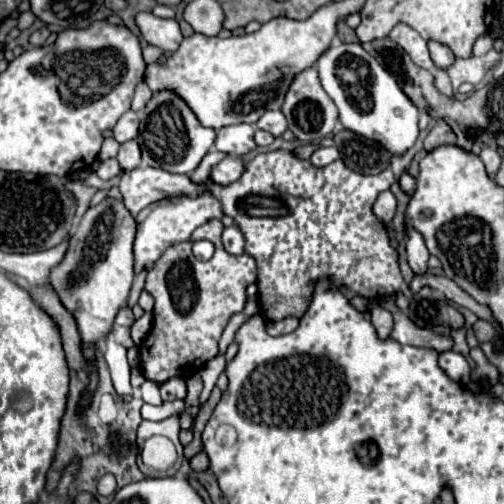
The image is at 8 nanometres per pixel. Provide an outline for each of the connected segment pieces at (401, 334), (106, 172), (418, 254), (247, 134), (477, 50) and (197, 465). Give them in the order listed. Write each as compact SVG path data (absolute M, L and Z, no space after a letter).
M395 296L385 297L381 300L380 305L390 311L393 315L393 332L391 338L401 342L401 344L411 344L411 346L425 346L433 348L437 352L445 352L453 348L453 338L437 334L429 328L419 328L413 324L413 320L399 310L395 305Z
M117 158L103 160L103 162L101 162L101 166L97 168L97 176L99 176L99 178L103 178L103 180L111 180L111 178L119 176L121 172L123 172L123 170L121 170L121 166L119 166Z
M409 230L407 232L407 240L405 240L405 246L407 246L407 258L409 258L409 266L413 268L415 274L423 274L427 272L427 260L429 260L429 252L425 248L425 240L419 232L415 230Z
M235 124L217 130L217 140L215 148L225 154L237 154L243 156L251 150L255 150L255 140L253 140L255 128L251 124Z
M488 33L480 36L473 45L473 54L475 56L481 56L487 53L491 48L493 48L493 42L493 39Z
M205 452L195 454L189 464L191 464L191 470L195 470L195 472L205 472L205 470L209 470L209 458L207 458Z

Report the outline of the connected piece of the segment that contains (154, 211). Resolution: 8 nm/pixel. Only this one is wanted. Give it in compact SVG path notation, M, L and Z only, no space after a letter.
M203 192L195 198L191 196L179 196L179 198L163 198L157 200L155 204L149 204L147 208L143 208L137 216L137 236L135 236L135 246L133 246L133 256L135 256L135 274L143 272L143 270L151 270L155 260L159 260L159 256L173 244L179 242L187 242L191 240L191 232L195 228L199 228L201 224L209 222L211 218L221 220L225 214L221 210L219 200L211 194L211 192Z

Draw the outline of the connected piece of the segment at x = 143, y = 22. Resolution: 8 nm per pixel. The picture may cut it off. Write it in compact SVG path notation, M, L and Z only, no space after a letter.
M139 12L137 26L149 44L159 46L165 52L175 52L183 40L183 34L179 30L177 20L157 18L151 12Z

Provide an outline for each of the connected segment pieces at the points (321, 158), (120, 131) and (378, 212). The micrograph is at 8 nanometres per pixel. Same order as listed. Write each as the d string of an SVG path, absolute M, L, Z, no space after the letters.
M331 146L331 148L317 148L317 150L311 154L309 162L311 162L311 164L319 164L319 166L323 166L323 164L331 164L331 162L335 162L337 158L339 158L339 152L337 152L335 146Z
M129 110L129 112L125 112L125 114L119 118L119 122L115 124L115 128L113 128L113 138L115 138L119 144L123 144L123 142L127 142L127 140L137 138L137 134L139 134L139 118L137 118L137 114L135 114L133 110Z
M390 190L383 191L373 205L373 214L377 216L377 220L381 220L387 226L395 216L396 203L396 198Z

